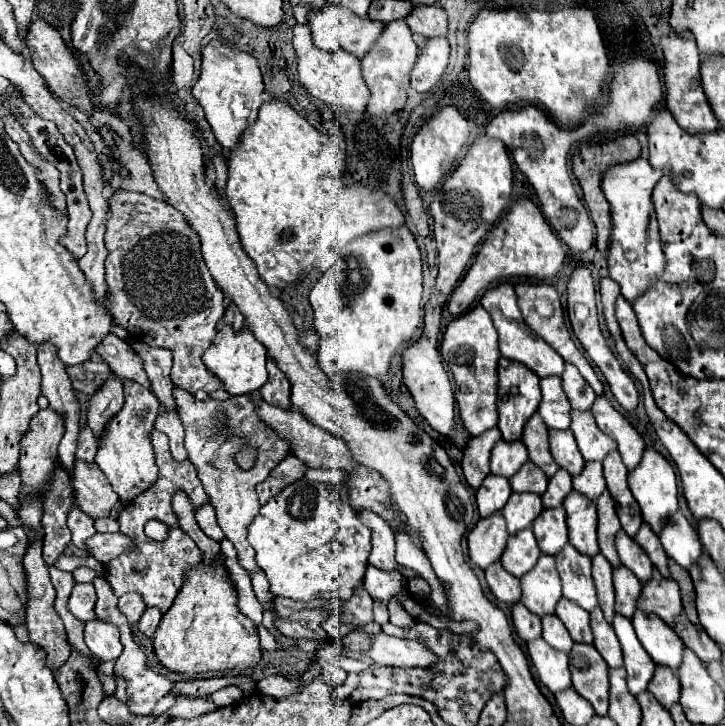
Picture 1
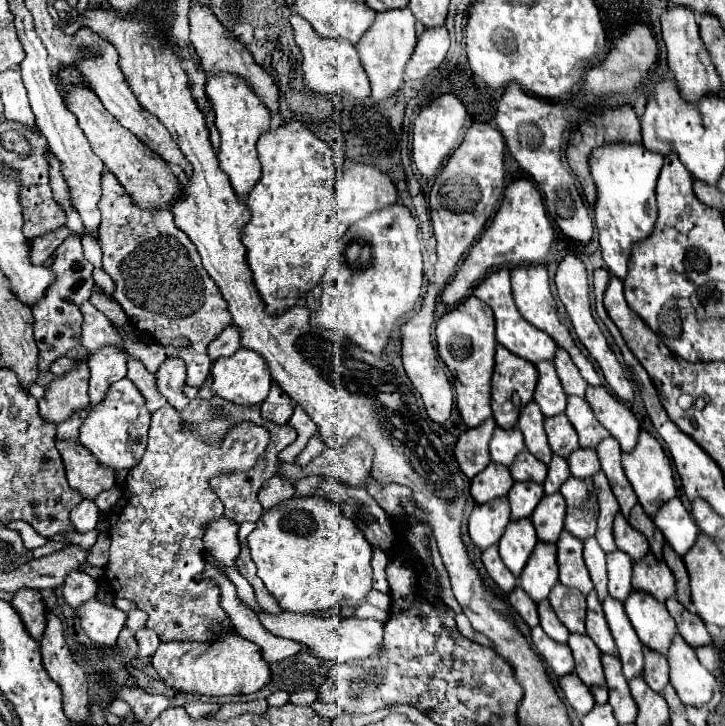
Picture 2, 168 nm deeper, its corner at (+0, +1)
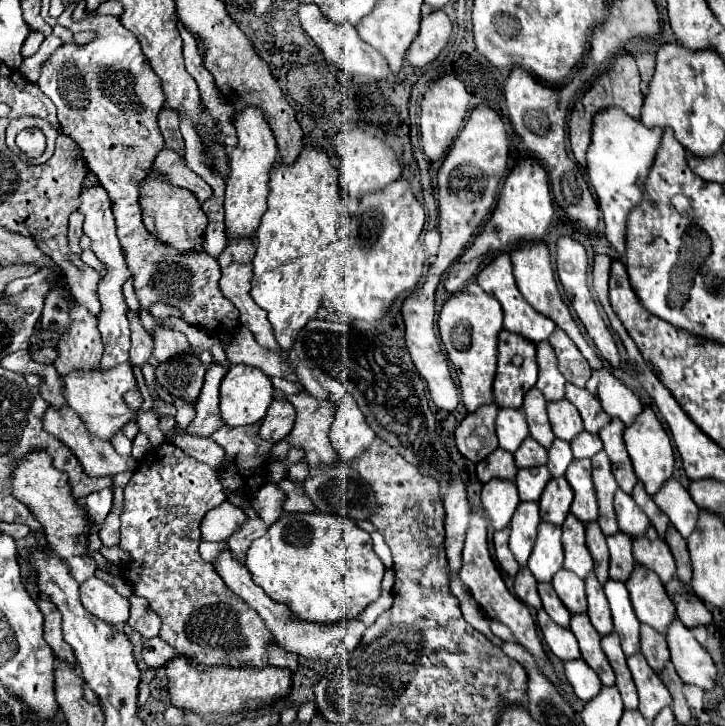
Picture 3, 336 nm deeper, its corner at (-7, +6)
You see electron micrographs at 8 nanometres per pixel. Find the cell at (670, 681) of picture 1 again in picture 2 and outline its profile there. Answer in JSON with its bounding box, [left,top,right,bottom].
[644,649,670,693]

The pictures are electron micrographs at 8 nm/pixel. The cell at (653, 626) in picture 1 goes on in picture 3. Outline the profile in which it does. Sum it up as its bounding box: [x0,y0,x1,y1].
[625,564,675,634]

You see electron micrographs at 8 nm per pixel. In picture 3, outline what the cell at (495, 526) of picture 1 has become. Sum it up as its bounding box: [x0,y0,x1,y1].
[481,478,519,530]

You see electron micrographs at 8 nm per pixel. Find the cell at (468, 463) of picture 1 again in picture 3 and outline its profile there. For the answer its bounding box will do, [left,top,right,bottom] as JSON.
[455,404,497,464]

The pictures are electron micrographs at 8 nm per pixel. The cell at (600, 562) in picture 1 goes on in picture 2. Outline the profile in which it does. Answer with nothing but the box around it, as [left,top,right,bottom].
[584,537,608,603]

